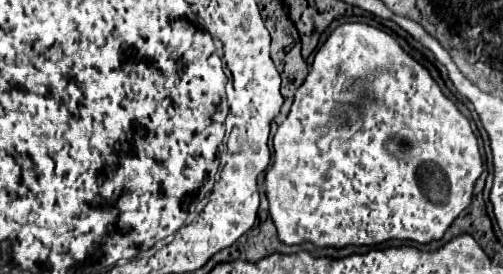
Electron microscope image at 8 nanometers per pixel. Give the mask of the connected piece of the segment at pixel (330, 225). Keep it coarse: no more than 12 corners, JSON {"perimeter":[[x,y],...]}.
{"perimeter":[[390,34],[328,36],[266,170],[286,244],[442,238],[482,156]]}

